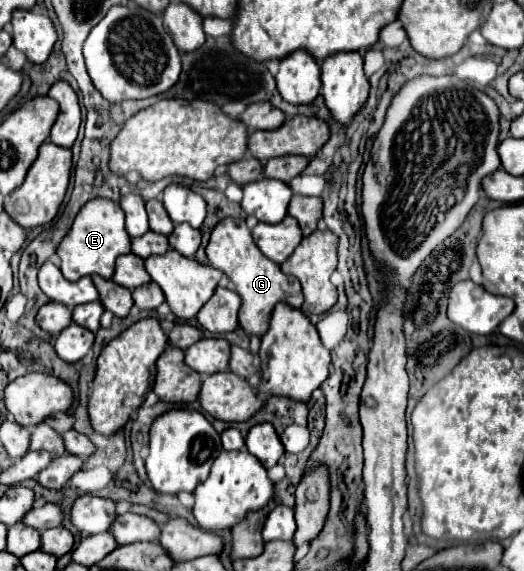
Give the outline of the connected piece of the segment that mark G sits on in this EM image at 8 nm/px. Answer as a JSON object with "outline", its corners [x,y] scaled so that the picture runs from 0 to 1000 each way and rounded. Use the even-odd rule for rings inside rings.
{"outline":[[[427,385],[427,392],[416,392],[405,403],[401,424],[393,431],[393,448],[401,455],[401,466],[431,480],[447,497],[447,508],[458,515],[462,539],[454,546],[454,560],[458,574],[473,588],[500,588],[508,581],[515,546],[527,529],[546,529],[557,539],[573,539],[580,529],[573,494],[561,483],[542,480],[531,462],[519,462],[519,455],[500,448],[466,385]]]}

